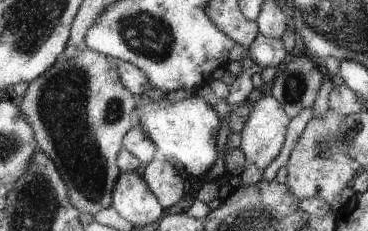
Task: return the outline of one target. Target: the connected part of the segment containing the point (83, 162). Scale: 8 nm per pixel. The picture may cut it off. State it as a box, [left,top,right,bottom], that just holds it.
[20,49,139,215]

